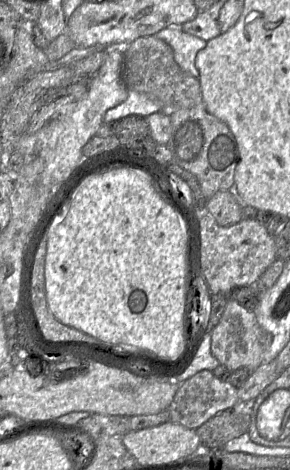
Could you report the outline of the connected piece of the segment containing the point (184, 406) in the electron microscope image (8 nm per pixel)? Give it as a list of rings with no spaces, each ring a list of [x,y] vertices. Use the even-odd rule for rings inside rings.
[[[201,370],[181,383],[168,406],[170,421],[196,430],[218,412],[238,402],[238,388],[218,379],[212,371]]]

